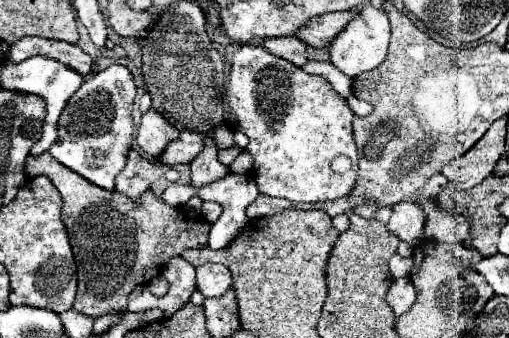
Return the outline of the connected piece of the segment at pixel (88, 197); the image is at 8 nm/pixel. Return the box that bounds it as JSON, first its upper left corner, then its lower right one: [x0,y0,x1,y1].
[26,152,210,318]

